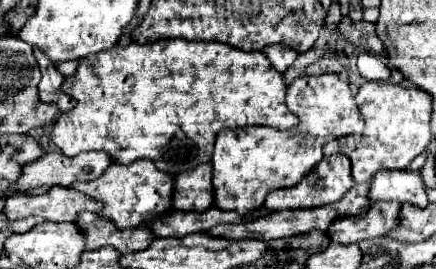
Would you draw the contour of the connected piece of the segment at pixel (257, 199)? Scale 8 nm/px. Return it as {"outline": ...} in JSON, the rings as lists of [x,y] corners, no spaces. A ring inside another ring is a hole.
{"outline":[[[324,73],[318,77],[304,75],[294,79],[286,91],[286,105],[300,119],[294,129],[280,131],[272,127],[242,127],[222,129],[218,133],[212,155],[216,207],[236,211],[238,215],[260,209],[268,193],[300,183],[300,179],[320,163],[320,151],[326,143],[362,133],[364,129],[364,119],[354,101],[352,87],[336,73]]]}

